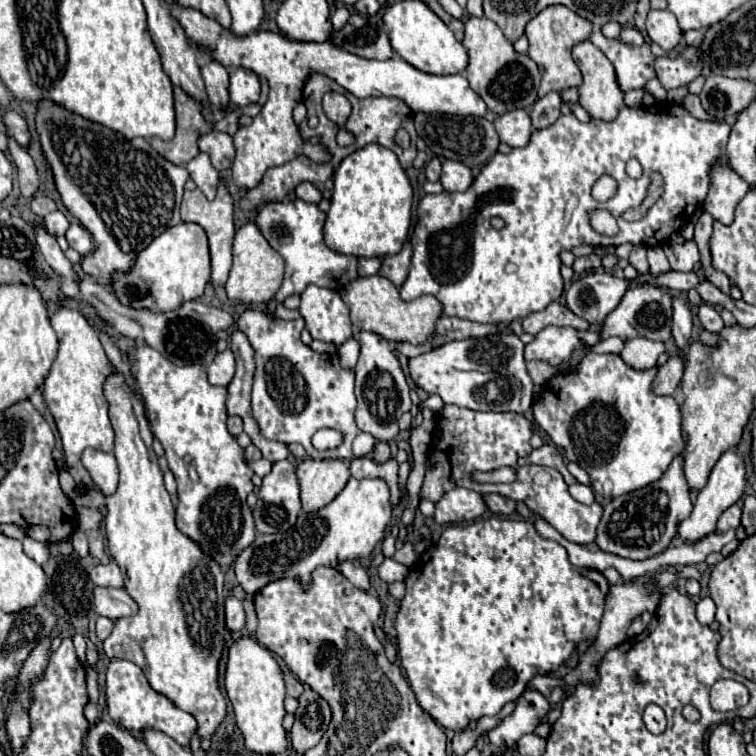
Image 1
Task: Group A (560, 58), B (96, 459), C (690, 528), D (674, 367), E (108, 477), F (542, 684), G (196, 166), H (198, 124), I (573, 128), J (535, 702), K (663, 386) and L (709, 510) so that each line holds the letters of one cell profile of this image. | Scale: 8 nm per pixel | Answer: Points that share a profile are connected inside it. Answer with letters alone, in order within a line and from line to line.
A
B E
C L
D K
F
G
H
I
J

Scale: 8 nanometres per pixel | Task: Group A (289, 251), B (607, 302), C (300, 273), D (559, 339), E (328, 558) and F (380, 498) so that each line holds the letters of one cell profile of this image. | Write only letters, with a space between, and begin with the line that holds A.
A C
B
D
E F

